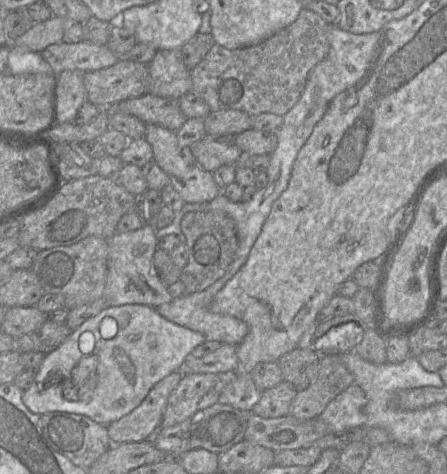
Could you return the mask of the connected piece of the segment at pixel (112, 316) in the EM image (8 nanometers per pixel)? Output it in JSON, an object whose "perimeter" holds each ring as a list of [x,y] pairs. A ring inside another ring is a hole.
{"perimeter":[[[140,304],[105,307],[73,330],[59,347],[45,355],[35,381],[23,391],[22,401],[39,416],[51,412],[74,413],[108,425],[139,406],[160,380],[172,372],[181,371],[192,350],[205,341],[202,333],[167,320],[154,307]],[[90,355],[96,360],[94,395],[89,402],[70,400],[69,397],[73,398],[78,393],[72,391],[77,385],[71,385],[78,374],[77,364]]]}

